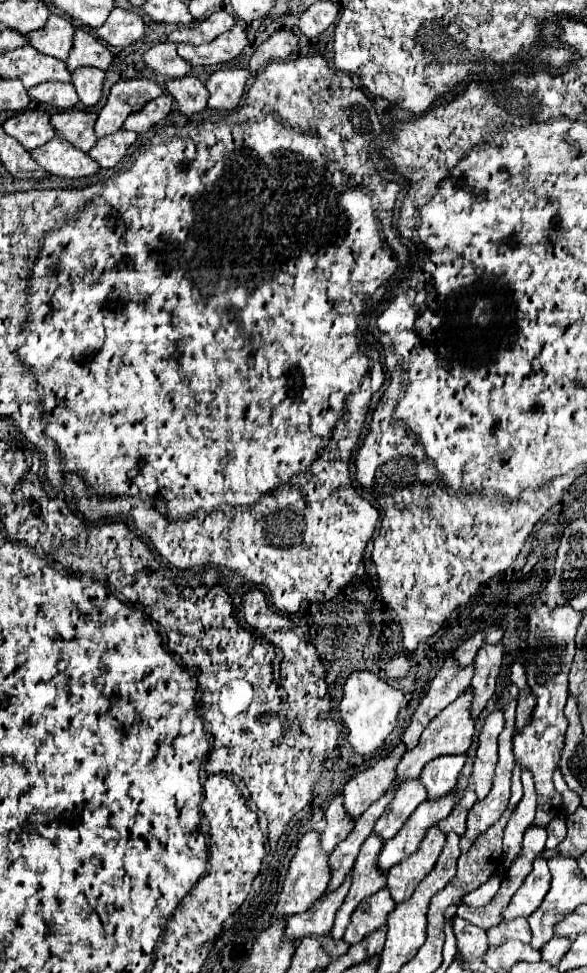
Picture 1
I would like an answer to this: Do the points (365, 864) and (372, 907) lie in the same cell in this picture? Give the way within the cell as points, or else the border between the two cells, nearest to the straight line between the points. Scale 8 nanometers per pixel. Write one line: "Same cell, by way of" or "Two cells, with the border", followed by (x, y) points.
Two cells, with the border (342, 939), (355, 908), (363, 900), (370, 898), (373, 894), (386, 887)

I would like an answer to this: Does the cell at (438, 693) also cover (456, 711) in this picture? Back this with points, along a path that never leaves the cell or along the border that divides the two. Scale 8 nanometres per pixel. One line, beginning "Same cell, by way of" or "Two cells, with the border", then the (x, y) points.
Two cells, with the border (406, 750), (415, 748), (419, 743), (421, 734), (431, 723), (431, 720), (434, 720), (443, 708), (449, 706), (451, 702), (454, 702), (469, 689)

